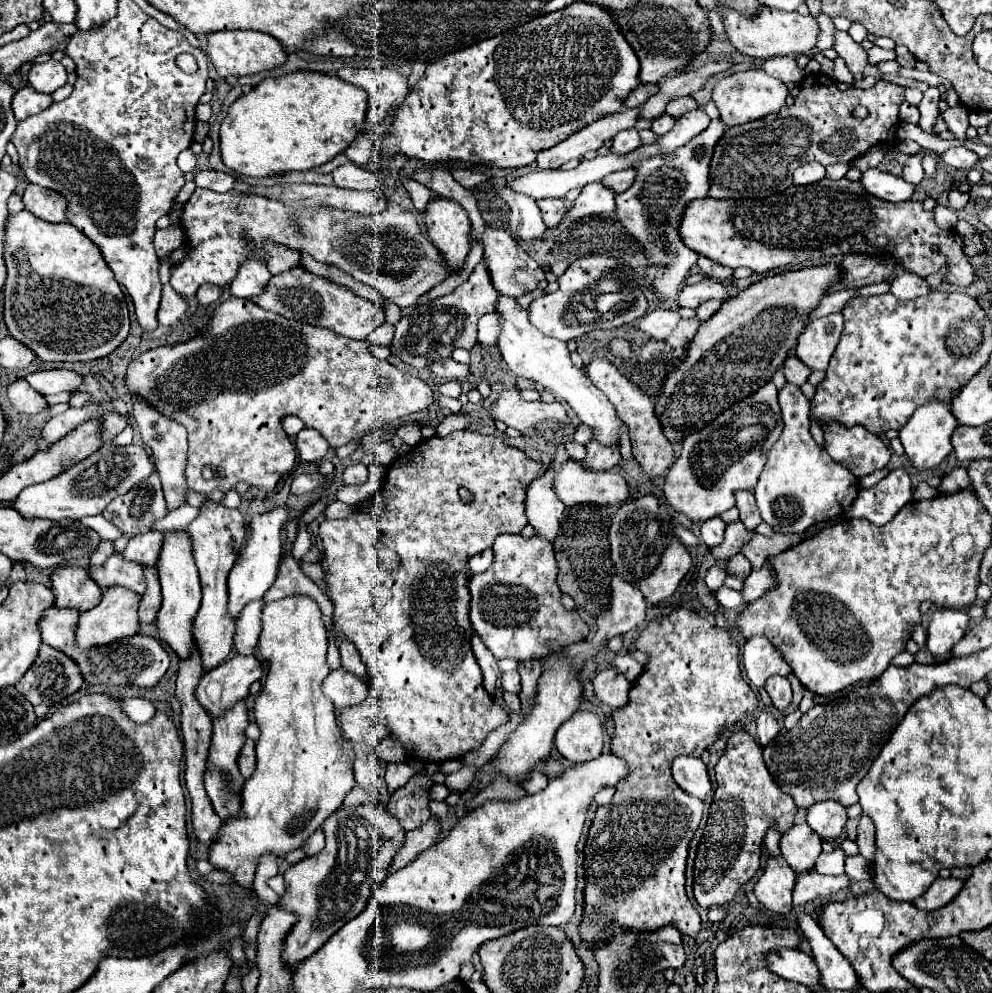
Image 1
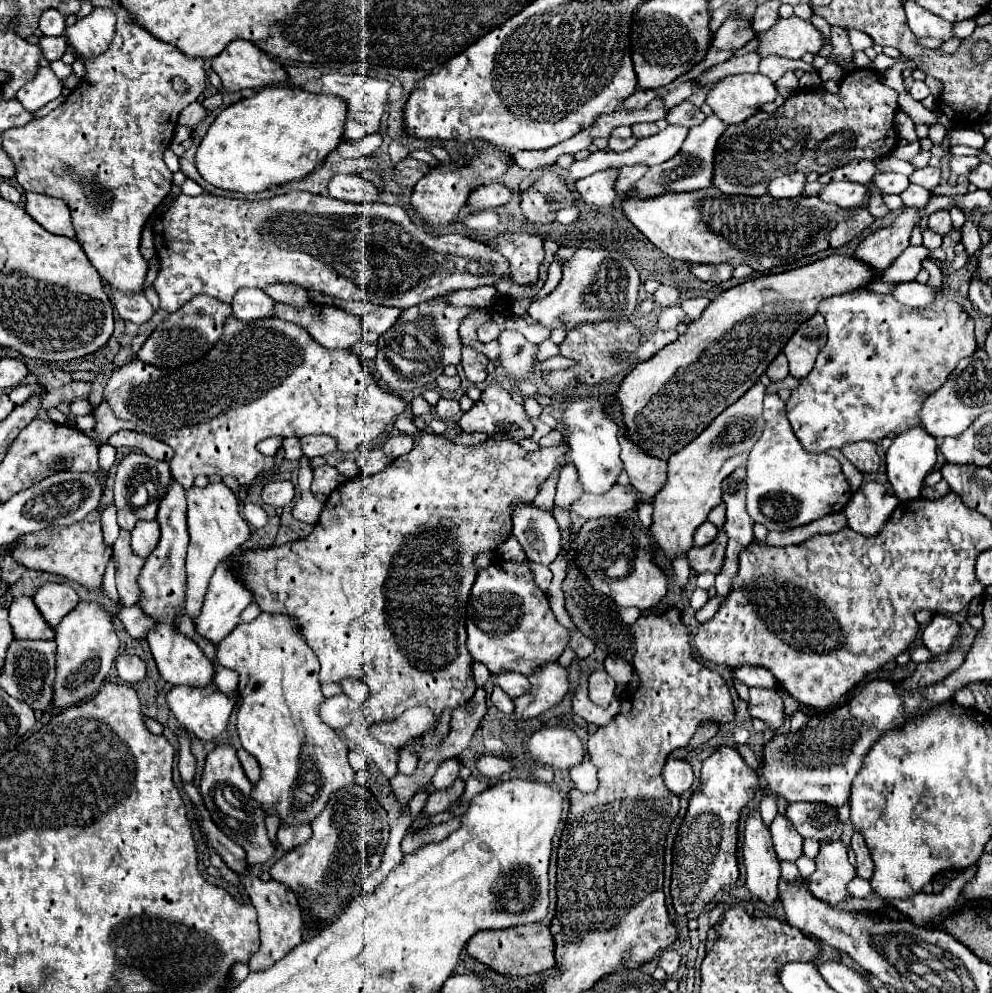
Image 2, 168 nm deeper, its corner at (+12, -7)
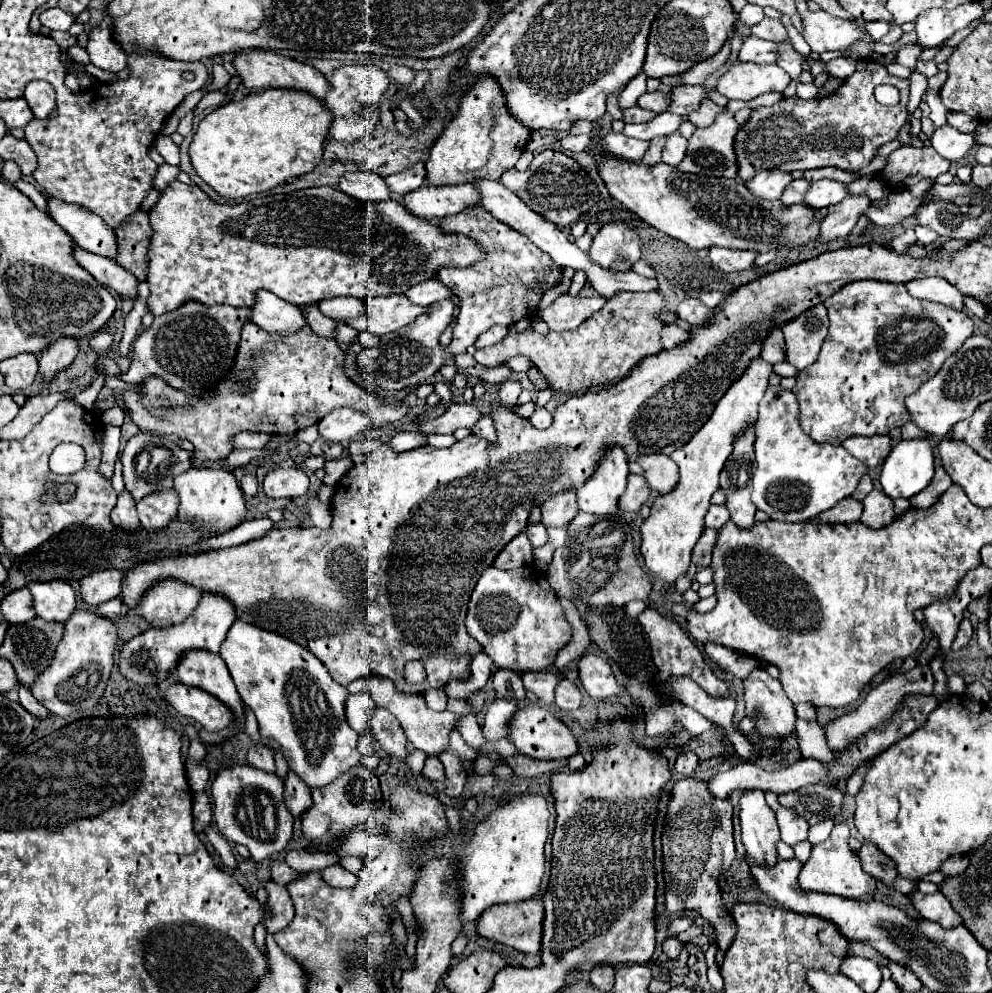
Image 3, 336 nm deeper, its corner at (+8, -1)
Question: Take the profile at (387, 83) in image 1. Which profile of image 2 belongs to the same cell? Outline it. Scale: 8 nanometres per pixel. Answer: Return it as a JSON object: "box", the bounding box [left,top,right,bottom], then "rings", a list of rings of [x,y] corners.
{"box":[323,74,391,140],"rings":[[[325,74],[323,78],[323,92],[341,96],[347,102],[347,124],[345,124],[345,138],[347,140],[359,140],[367,134],[373,134],[379,130],[379,122],[385,110],[387,92],[391,88],[391,82],[383,78],[371,78],[371,76],[345,76],[345,74]]]}

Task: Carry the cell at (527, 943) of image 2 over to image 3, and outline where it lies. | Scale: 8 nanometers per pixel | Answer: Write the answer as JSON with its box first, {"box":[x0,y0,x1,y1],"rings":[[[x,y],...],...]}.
{"box":[477,896,543,954],"rings":[[[535,896],[531,900],[511,902],[511,904],[495,904],[487,908],[477,920],[477,934],[481,934],[487,940],[501,942],[505,946],[511,946],[525,954],[537,954],[541,950],[541,922],[543,922],[543,904]]]}

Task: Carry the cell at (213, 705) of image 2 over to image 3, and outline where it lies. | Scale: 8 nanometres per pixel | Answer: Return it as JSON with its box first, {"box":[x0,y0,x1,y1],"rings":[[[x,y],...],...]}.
{"box":[165,682,231,732],"rings":[[[181,682],[171,684],[167,688],[165,700],[183,716],[193,718],[197,724],[201,724],[205,730],[209,732],[217,732],[223,730],[231,724],[231,712],[225,704],[221,704],[219,700],[215,700],[215,696],[185,686]]]}

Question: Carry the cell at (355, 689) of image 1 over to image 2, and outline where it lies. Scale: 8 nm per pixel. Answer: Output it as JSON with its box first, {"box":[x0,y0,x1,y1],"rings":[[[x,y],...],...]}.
{"box":[319,694,359,730],"rings":[[[337,694],[331,698],[325,698],[319,704],[319,716],[321,720],[331,726],[333,730],[339,730],[343,726],[347,726],[351,722],[351,714],[359,710],[359,704],[351,698],[347,698],[345,694]]]}

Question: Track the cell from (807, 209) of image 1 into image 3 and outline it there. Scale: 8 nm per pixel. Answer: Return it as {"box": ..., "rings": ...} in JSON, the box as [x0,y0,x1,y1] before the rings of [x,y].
{"box":[591,150,819,252],"rings":[[[593,150],[591,154],[609,194],[615,200],[635,212],[649,226],[685,242],[695,250],[725,246],[769,252],[783,246],[785,242],[801,246],[813,240],[819,232],[819,222],[813,220],[813,210],[805,204],[785,206],[779,200],[755,200],[755,196],[747,192],[743,182],[685,174],[663,162],[645,166],[611,156],[607,152]]]}

